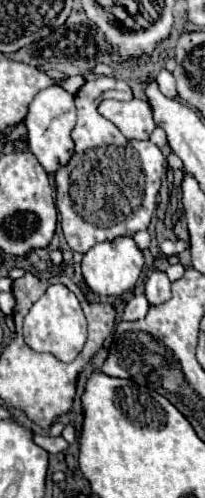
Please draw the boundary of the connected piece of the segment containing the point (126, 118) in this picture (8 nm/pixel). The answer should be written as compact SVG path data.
M132 99L132 101L102 101L98 111L110 119L126 139L142 141L148 139L154 131L154 119L152 109L144 99Z

